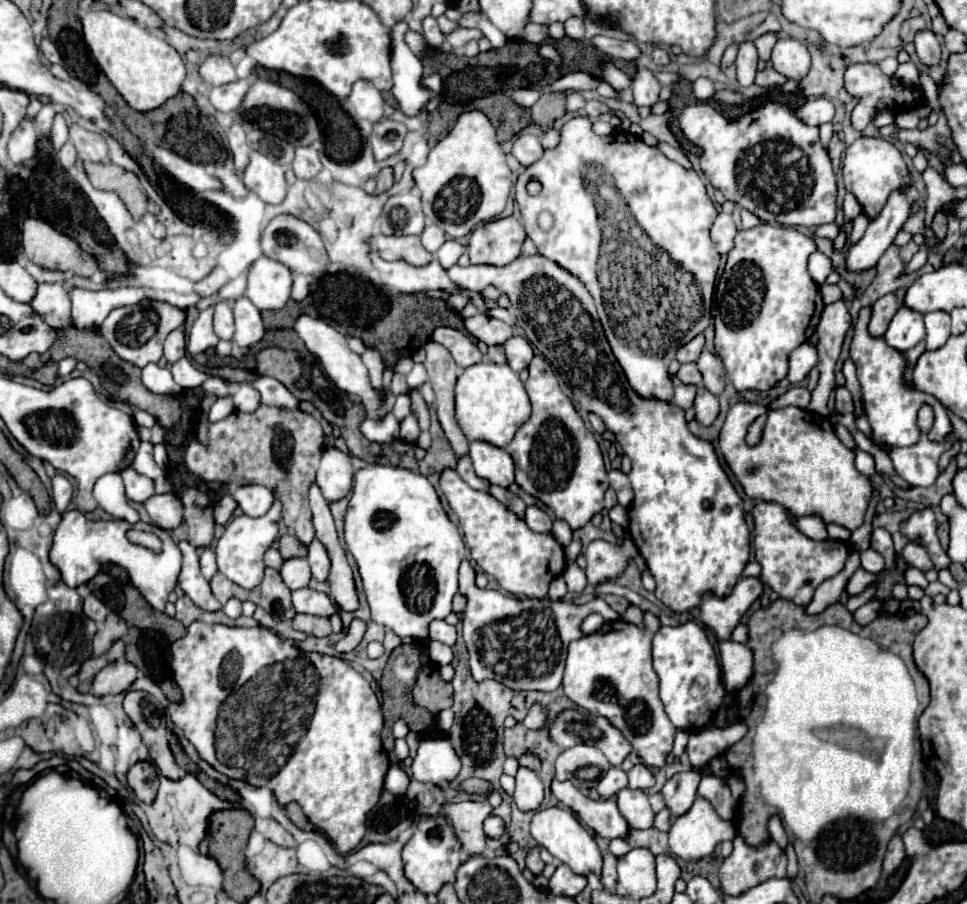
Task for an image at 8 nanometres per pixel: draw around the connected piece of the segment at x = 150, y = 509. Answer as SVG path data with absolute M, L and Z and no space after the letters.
M175 493L153 495L143 505L145 505L151 521L165 531L175 529L183 523L183 505Z

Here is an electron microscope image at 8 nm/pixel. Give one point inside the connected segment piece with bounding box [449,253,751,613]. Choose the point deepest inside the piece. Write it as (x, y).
(687, 521)

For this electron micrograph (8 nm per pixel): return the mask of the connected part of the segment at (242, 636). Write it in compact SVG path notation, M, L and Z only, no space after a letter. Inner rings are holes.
M195 621L189 625L187 635L183 639L177 639L171 645L171 649L173 649L173 665L171 665L173 677L175 677L175 683L181 687L183 703L169 705L166 714L175 725L179 725L183 729L185 737L193 743L197 753L209 765L213 765L217 771L221 771L225 775L229 775L229 771L231 771L231 775L229 775L231 779L247 781L247 783L257 785L257 787L269 787L275 793L277 803L281 807L285 807L291 801L299 803L303 807L303 813L309 817L309 821L325 831L325 835L333 841L333 845L337 847L337 851L341 855L353 851L365 835L367 813L379 801L379 795L381 795L381 789L383 789L383 779L385 779L385 773L389 769L389 759L387 759L387 753L381 745L381 729L383 729L381 705L379 705L373 689L369 687L367 679L361 673L357 673L345 659L321 655L321 653L303 653L291 641L281 639L281 637L277 637L275 633L271 633L263 627L251 627L251 629L249 627L223 627L223 625L207 625L207 623Z

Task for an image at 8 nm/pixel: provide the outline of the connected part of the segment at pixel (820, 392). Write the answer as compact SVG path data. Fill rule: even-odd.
M835 301L831 305L825 305L821 321L817 325L817 331L815 331L817 337L819 337L817 369L821 373L821 377L819 377L817 389L813 391L813 399L807 407L809 411L815 411L823 417L829 415L827 399L829 399L829 393L833 391L833 387L835 387L833 371L835 371L835 363L839 359L843 339L845 339L845 333L847 333L849 327L851 327L851 315L849 315L843 301Z

